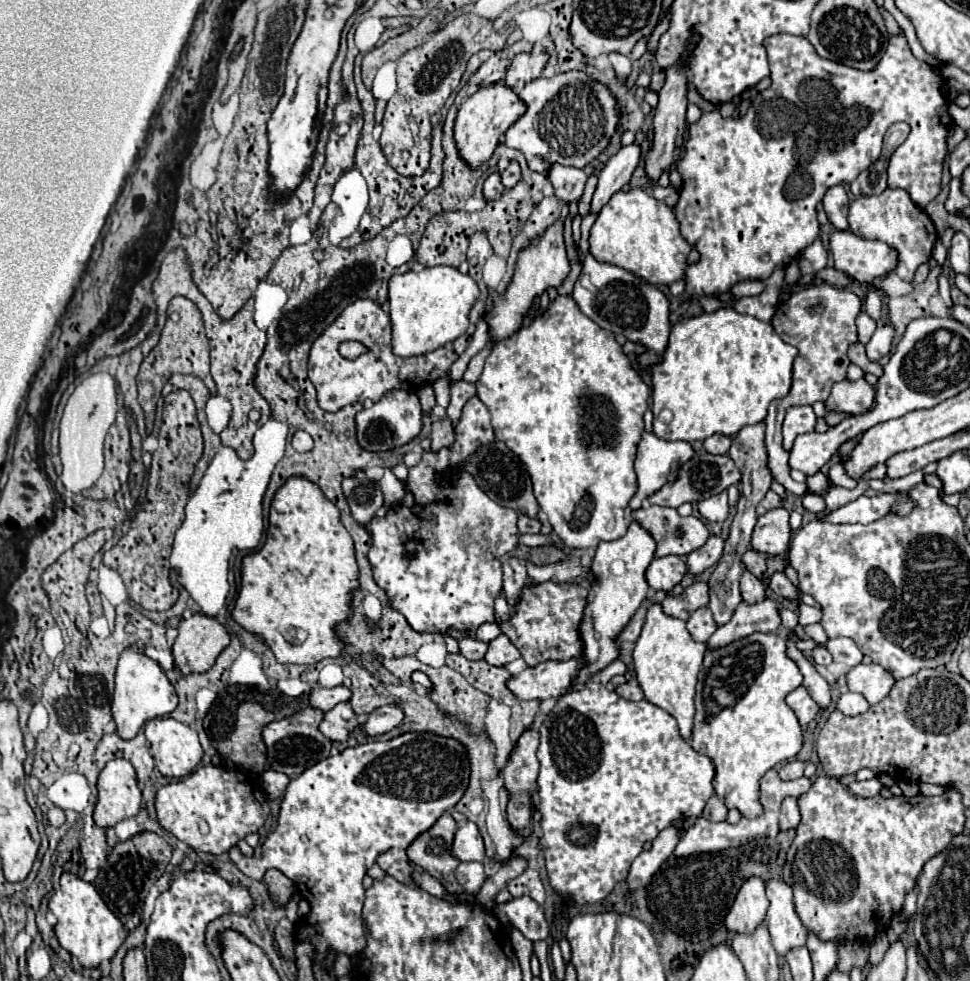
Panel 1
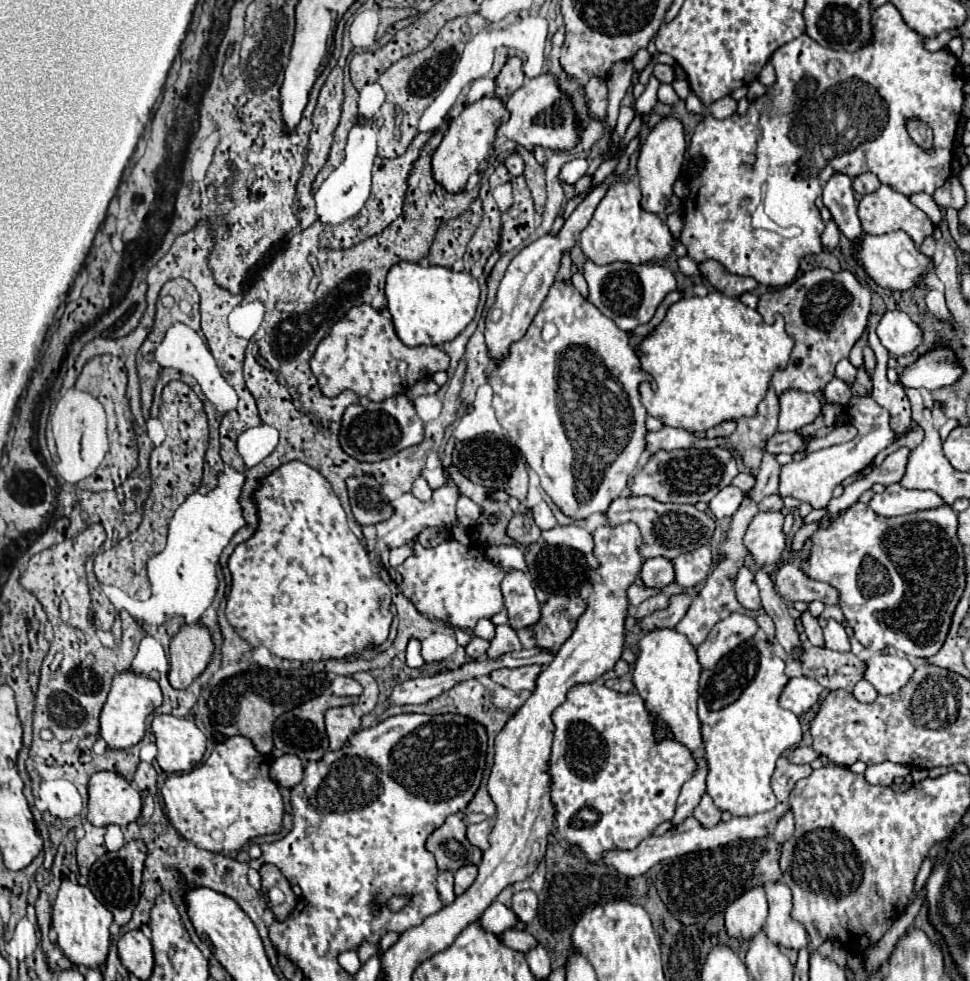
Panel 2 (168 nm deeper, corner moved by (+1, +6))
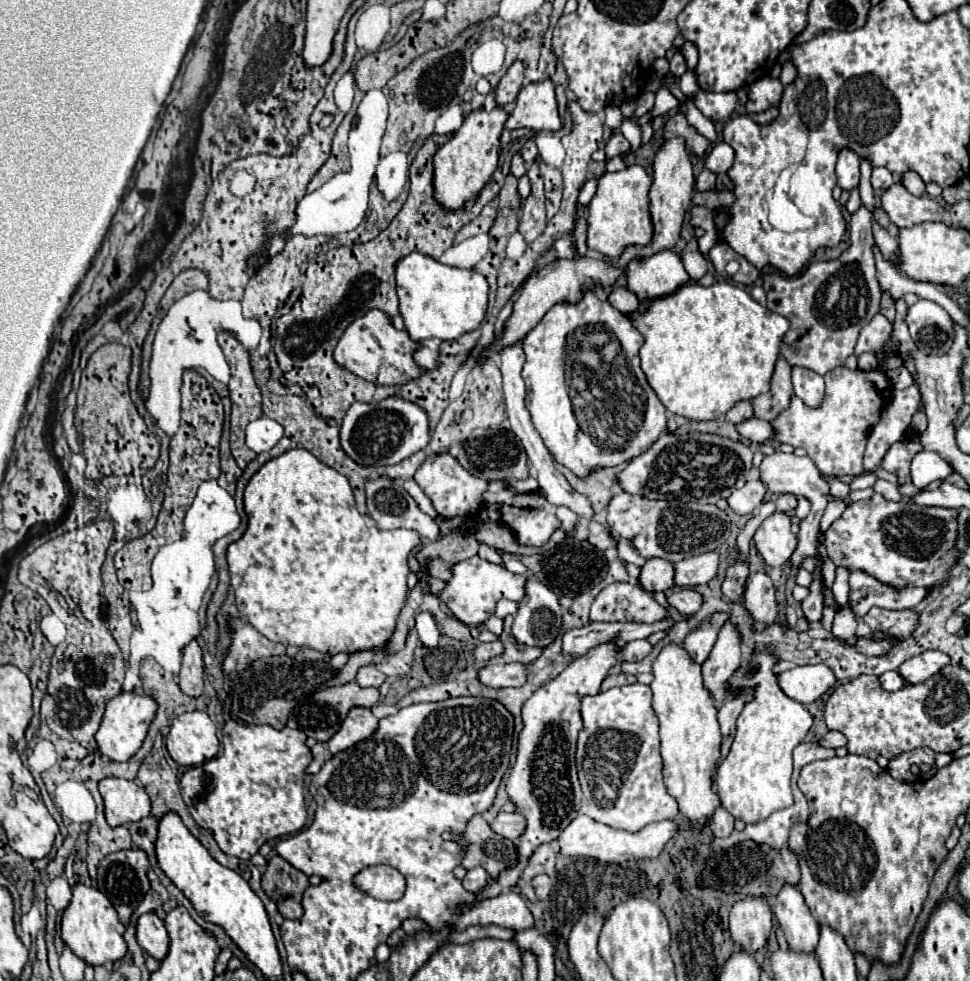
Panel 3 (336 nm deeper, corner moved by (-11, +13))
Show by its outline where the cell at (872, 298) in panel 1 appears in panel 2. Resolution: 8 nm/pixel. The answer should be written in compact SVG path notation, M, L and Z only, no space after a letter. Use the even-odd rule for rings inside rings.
M871 311L869 315L869 323L867 323L867 339L869 339L869 347L875 351L877 357L877 365L873 371L873 399L885 407L891 413L891 427L895 429L895 433L903 433L909 431L911 427L911 403L907 399L907 393L903 391L903 387L899 383L889 383L887 379L887 359L889 359L889 351L879 343L875 329L881 321L881 313Z

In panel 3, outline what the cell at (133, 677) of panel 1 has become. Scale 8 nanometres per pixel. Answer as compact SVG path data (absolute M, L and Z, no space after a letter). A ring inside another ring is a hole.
M135 692L117 694L107 704L107 710L103 714L101 726L99 726L97 734L95 734L99 752L105 758L113 760L113 762L127 762L141 748L141 744L145 740L145 734L147 734L147 728L149 728L149 722L155 716L155 710L157 710L157 704L147 694L135 694Z

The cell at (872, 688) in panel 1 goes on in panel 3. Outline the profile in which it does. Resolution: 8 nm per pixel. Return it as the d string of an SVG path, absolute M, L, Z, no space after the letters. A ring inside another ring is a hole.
M927 650L919 656L913 656L913 658L905 660L899 666L899 672L907 682L919 684L919 682L925 682L927 678L931 678L933 674L937 674L949 662L951 662L951 658L947 654L937 652L937 650Z

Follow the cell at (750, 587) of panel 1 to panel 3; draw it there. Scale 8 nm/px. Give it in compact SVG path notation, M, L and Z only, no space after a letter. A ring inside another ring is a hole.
M757 572L749 578L745 586L745 598L743 598L745 610L753 618L753 630L761 632L777 620L777 602L775 602L775 588L771 578L765 572Z

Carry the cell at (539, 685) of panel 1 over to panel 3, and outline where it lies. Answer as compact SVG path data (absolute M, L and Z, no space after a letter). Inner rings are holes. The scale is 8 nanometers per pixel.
M485 664L477 672L481 684L489 688L509 688L509 686L523 686L527 680L527 668L521 664Z

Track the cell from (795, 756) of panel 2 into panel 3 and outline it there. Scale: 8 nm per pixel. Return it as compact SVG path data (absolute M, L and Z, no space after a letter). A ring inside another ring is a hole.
M831 730L831 732L827 732L819 742L821 742L821 746L825 746L825 748L841 748L841 746L847 744L847 738L845 738L841 732Z

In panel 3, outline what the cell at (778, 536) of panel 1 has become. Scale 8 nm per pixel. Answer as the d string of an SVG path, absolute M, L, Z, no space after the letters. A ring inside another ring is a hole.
M775 512L757 528L753 542L765 564L781 566L791 558L797 546L797 536L791 532L789 516L783 512Z

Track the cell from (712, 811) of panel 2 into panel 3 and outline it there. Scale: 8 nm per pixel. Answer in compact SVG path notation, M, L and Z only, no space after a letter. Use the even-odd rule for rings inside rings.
M721 806L715 810L713 814L713 820L711 820L711 830L717 838L727 838L731 832L733 832L733 822L735 818Z

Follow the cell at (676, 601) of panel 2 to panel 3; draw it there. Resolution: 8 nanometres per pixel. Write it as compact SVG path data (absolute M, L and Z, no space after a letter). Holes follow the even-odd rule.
M615 582L599 592L591 606L591 620L593 622L621 622L621 620L631 620L631 622L659 622L667 616L667 610L655 602L653 596L647 596L647 592L639 584L631 582Z

